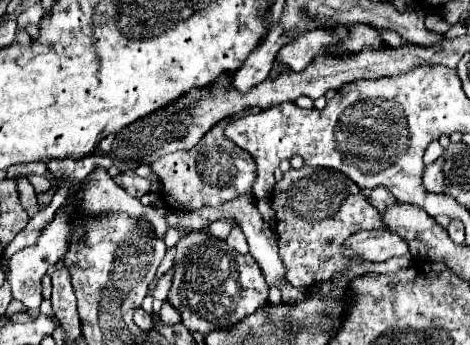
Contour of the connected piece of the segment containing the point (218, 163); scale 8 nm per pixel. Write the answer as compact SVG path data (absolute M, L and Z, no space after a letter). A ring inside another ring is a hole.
M231 116L217 122L217 126L213 126L213 130L209 130L209 134L205 134L193 150L181 154L167 154L165 158L151 162L149 168L159 176L161 198L169 208L189 212L201 206L219 206L241 194L253 194L251 184L257 176L257 166L253 166L253 158L249 158L249 152L241 150L235 142L225 138L223 130L225 124L231 120L235 118Z

